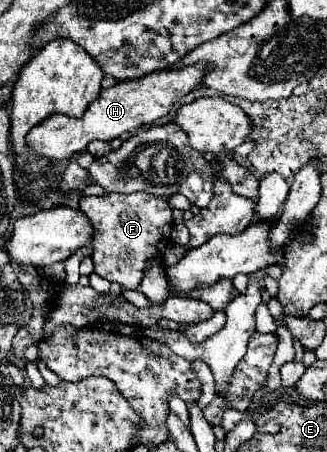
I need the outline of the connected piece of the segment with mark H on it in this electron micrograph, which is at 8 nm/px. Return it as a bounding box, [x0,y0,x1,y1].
[27,64,209,162]

